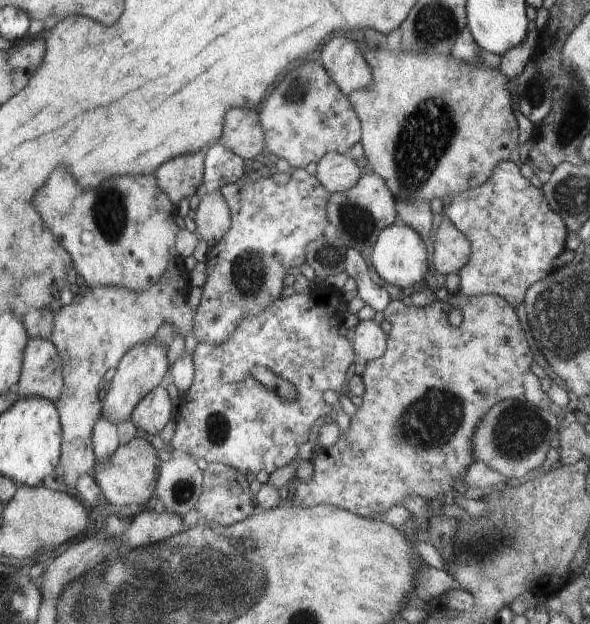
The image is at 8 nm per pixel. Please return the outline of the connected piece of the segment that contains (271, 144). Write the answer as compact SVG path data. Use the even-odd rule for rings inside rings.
M305 62L299 68L293 68L291 72L287 72L285 82L283 82L283 78L279 78L279 82L275 84L269 98L265 98L261 104L259 124L265 138L264 152L275 160L287 161L290 168L297 169L305 169L309 164L318 163L325 154L330 152L348 154L350 148L360 142L362 133L360 120L357 118L348 96L345 96L335 86L331 74L323 66L313 64L313 62Z

